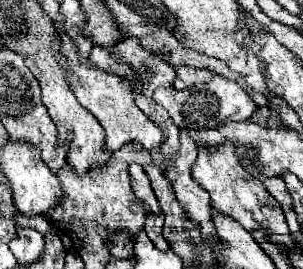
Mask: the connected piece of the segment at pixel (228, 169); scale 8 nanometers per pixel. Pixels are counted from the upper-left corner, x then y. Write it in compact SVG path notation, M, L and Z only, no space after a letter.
M225 140L223 144L213 146L213 148L199 146L197 152L199 154L197 154L195 164L191 166L191 174L209 192L213 208L219 210L219 212L223 212L223 214L227 214L227 216L233 216L233 220L237 220L249 232L253 232L255 228L259 228L259 224L267 224L265 222L267 218L261 212L261 202L271 202L271 196L263 188L261 180L253 178L251 174L247 174L241 168L241 164L235 158L233 144Z

